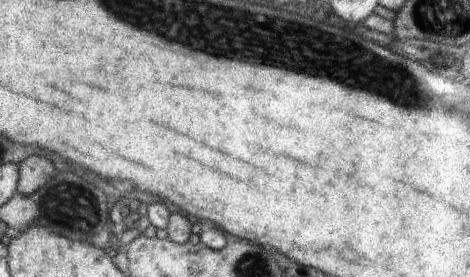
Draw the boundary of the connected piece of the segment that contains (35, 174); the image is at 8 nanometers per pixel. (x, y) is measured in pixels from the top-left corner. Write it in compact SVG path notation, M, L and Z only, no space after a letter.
M30 156L19 165L19 181L17 192L24 196L30 196L36 192L43 184L50 180L56 170L50 170L50 160L42 156Z

